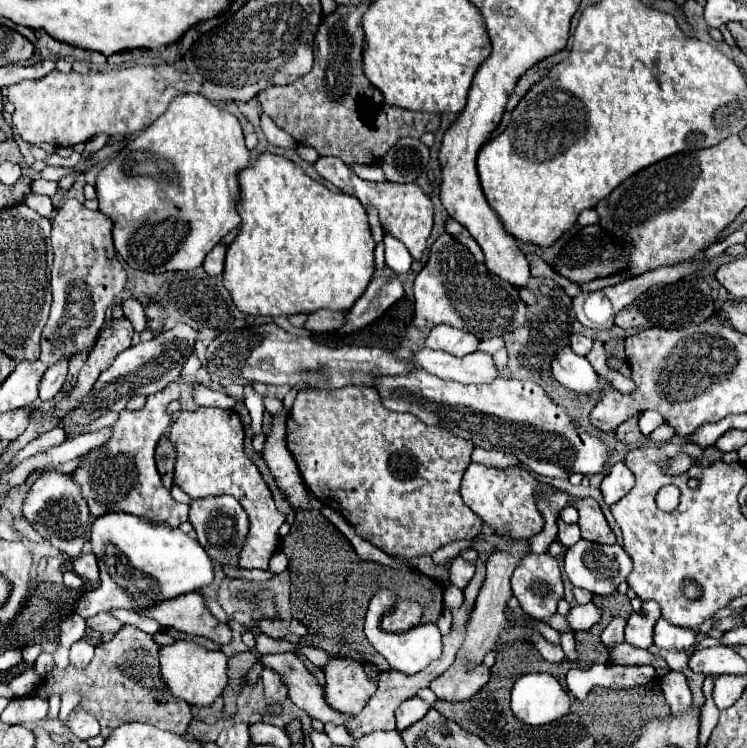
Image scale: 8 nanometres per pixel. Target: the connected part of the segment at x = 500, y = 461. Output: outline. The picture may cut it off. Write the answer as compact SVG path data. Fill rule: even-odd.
M474 448L472 462L484 464L484 466L494 466L494 468L508 468L510 464L518 464L518 460L514 460L514 456L506 456L502 452L486 452L482 448Z

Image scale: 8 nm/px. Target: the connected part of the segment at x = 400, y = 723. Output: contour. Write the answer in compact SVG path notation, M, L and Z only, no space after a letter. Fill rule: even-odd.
M418 696L406 700L406 702L398 708L398 712L396 712L396 730L402 732L402 730L406 730L408 726L416 724L418 720L422 720L422 718L428 714L428 710L430 710L430 706L428 706L422 698L418 698Z

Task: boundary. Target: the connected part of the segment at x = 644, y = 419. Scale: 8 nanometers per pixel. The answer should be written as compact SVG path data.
M646 410L646 412L642 412L642 416L640 416L640 420L638 420L640 432L642 432L644 436L652 434L652 432L654 432L658 426L662 426L662 424L664 424L664 418L662 418L662 414L656 412L656 410Z

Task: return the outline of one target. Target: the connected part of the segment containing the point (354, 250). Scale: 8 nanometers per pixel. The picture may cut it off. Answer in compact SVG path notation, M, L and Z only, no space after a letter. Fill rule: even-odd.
M264 152L260 154L256 160L252 160L250 168L240 170L238 174L238 184L240 184L240 206L238 206L238 214L242 218L240 226L238 226L238 236L234 238L234 242L228 246L226 252L226 262L224 262L224 288L230 292L234 304L244 312L244 314L262 314L262 316L290 316L290 314L298 314L298 312L316 312L320 308L326 310L350 310L354 306L354 302L362 296L362 292L366 290L372 274L374 274L374 240L370 234L370 226L366 220L366 212L362 208L362 204L356 200L356 196L350 194L342 194L342 192L334 192L330 188L326 188L324 184L312 180L298 164L294 164L292 160L278 156L278 154L270 154Z

